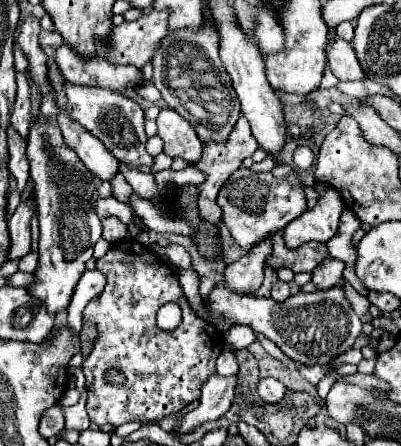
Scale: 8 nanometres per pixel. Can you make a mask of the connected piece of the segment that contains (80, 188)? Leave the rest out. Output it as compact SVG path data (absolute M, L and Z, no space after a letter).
M28 16L22 22L18 32L18 44L28 58L30 80L40 88L40 94L42 94L40 114L38 114L38 120L32 122L30 126L28 148L26 148L26 156L30 162L30 176L34 178L34 196L36 196L38 220L40 220L40 248L38 248L40 266L34 272L36 284L30 286L30 294L38 300L44 300L48 306L48 312L56 314L70 304L72 292L80 276L86 272L84 264L88 262L88 258L92 258L94 244L102 236L102 224L94 212L94 202L98 200L98 188L102 182L100 178L96 178L92 172L84 168L76 152L70 150L62 140L62 134L56 122L58 118L56 92L48 80L46 54L42 52L38 44L38 32L40 32L40 24L38 24L38 18L34 16Z

